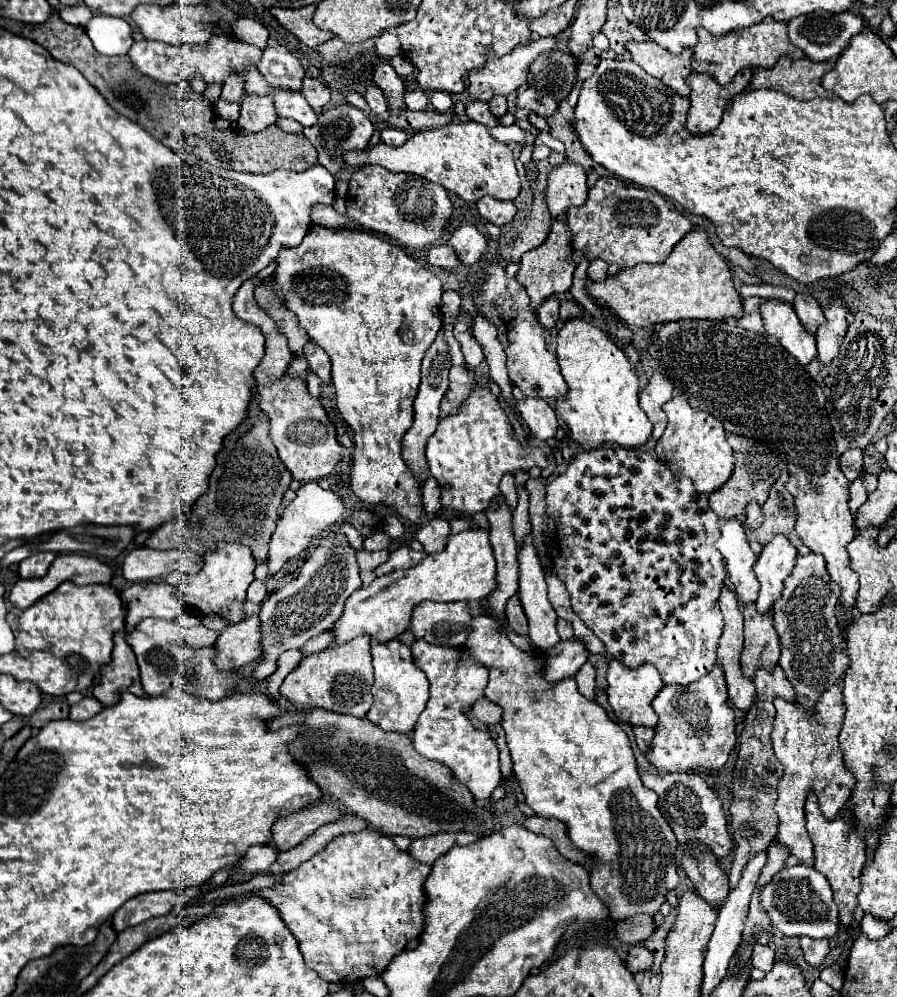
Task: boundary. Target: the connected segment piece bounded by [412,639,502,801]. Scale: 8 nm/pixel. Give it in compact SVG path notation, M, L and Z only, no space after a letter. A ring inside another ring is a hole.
M422 639L412 645L412 655L414 663L426 673L426 679L430 683L430 699L426 703L426 709L418 717L412 735L414 749L426 759L446 765L452 771L452 777L468 787L476 801L490 799L492 791L502 781L498 747L486 731L476 729L468 719L472 705L484 697L482 691L488 679L486 667L476 665L462 647L438 647Z

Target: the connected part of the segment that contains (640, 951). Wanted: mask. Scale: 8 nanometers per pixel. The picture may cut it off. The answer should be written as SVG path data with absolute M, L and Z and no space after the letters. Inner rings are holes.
M634 945L634 947L630 947L626 967L628 967L632 973L644 971L644 969L648 969L650 965L652 965L652 953L650 953L644 945Z

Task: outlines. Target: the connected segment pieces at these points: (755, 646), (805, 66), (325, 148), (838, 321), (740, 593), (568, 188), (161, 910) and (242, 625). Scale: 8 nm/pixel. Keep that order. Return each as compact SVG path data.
M756 605L744 607L744 649L742 649L742 657L740 657L742 675L746 679L754 679L754 673L758 669L774 671L774 667L778 665L778 659L780 659L780 641L778 641L776 629L772 625L772 615L758 615Z
M780 59L776 67L756 69L750 81L750 89L776 89L800 101L818 97L816 87L820 77L834 67L834 61L814 63L810 59Z
M338 105L338 107L330 109L330 111L324 111L318 117L318 123L314 127L304 129L304 135L308 137L308 141L318 151L318 163L324 165L330 173L338 173L338 171L342 171L346 167L346 163L344 163L346 153L366 149L372 133L374 133L372 121L360 109L356 109L352 105Z
M834 299L832 303L828 303L828 307L824 309L824 315L826 315L826 323L816 333L818 359L820 359L822 367L830 365L832 359L838 355L840 345L842 345L846 331L848 331L846 307L844 307L842 299Z
M724 519L720 525L722 537L716 541L716 549L724 555L730 581L734 585L736 599L740 605L750 605L758 599L760 583L752 571L756 555L748 547L746 533L736 519Z
M562 163L548 175L546 201L552 217L558 217L572 205L582 205L588 197L586 169L580 163Z
M198 887L185 889L170 889L170 891L154 891L154 893L142 893L134 899L126 901L112 917L114 929L120 933L128 927L140 925L148 919L160 917L170 913L176 905L186 905L192 897L199 894Z
M258 615L228 625L216 641L218 669L232 671L262 655L262 629Z

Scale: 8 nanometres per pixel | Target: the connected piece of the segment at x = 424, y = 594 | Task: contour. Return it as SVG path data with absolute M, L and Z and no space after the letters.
M468 529L448 537L448 545L440 553L426 555L416 567L376 577L370 585L358 589L346 601L344 613L334 623L336 643L342 645L358 635L370 635L378 641L396 639L410 627L410 615L420 601L468 601L478 603L486 599L496 583L496 561L486 529Z

